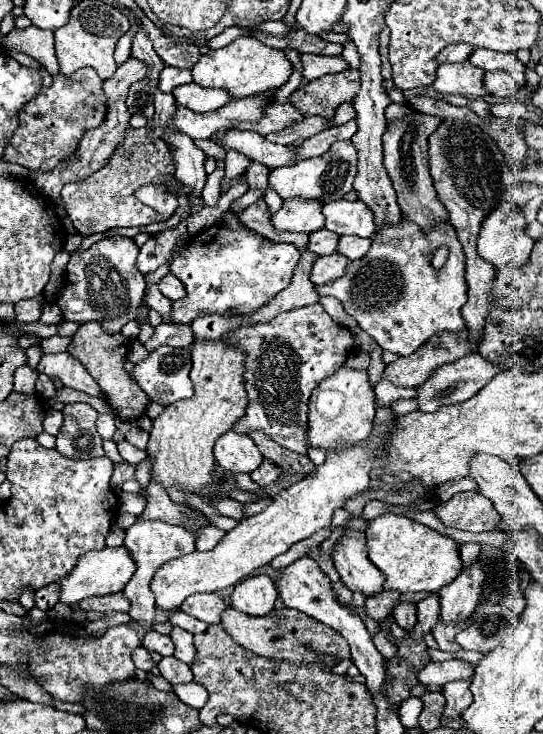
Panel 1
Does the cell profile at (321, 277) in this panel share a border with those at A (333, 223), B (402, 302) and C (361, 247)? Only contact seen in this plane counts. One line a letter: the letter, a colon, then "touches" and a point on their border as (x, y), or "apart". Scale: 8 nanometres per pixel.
A: apart
B: touches (337, 277)
C: touches (343, 255)

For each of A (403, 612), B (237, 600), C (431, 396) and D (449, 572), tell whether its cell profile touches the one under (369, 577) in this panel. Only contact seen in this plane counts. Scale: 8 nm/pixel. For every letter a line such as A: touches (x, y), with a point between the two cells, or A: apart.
A: apart
B: apart
C: apart
D: touches (374, 563)

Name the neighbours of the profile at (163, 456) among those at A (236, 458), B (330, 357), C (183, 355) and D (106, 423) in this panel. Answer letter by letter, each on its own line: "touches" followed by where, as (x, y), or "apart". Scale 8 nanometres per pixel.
A: touches (214, 444)
B: touches (242, 377)
C: touches (190, 381)
D: apart

